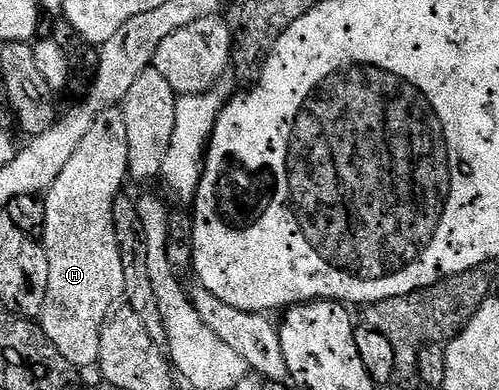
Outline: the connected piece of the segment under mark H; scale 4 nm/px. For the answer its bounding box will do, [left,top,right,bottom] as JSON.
[41,108,129,362]

